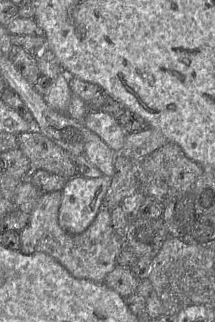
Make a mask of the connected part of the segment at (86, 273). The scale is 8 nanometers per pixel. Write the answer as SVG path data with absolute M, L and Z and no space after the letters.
M62 192L42 194L33 211L29 214L27 226L21 230L20 251L24 254L44 252L55 258L69 273L78 279L88 279L103 283L105 277L116 266L116 258L124 246L111 224L111 210L102 207L91 225L81 234L69 234L58 223Z

